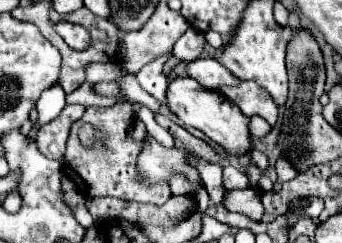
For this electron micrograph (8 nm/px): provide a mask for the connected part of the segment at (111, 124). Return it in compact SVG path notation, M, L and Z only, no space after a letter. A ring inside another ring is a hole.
M114 104L112 108L88 108L86 114L74 124L70 130L66 144L66 154L62 158L64 173L76 182L76 186L86 194L86 196L116 196L122 200L138 200L138 202L150 202L150 204L164 204L170 198L170 188L166 184L158 184L152 188L142 188L134 178L136 178L136 156L142 150L142 142L134 142L128 128L134 122L134 110L130 104ZM90 123L94 126L104 128L108 134L108 152L102 152L98 148L86 150L78 142L78 128L82 124Z

